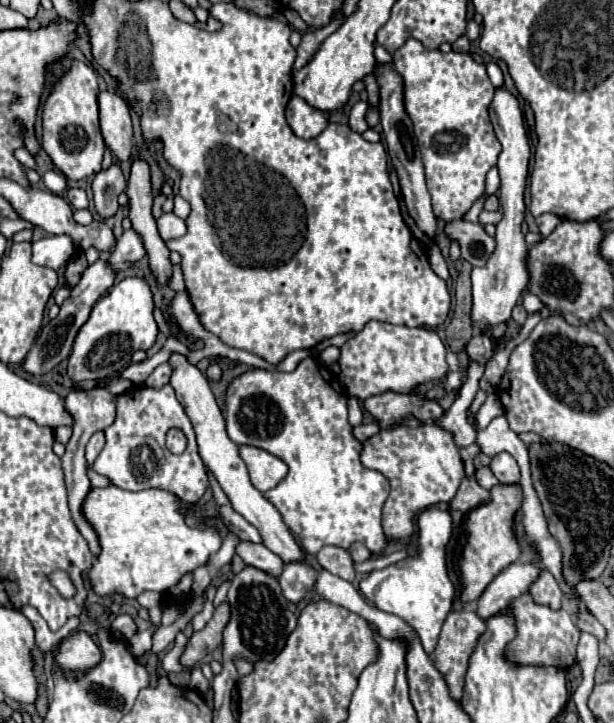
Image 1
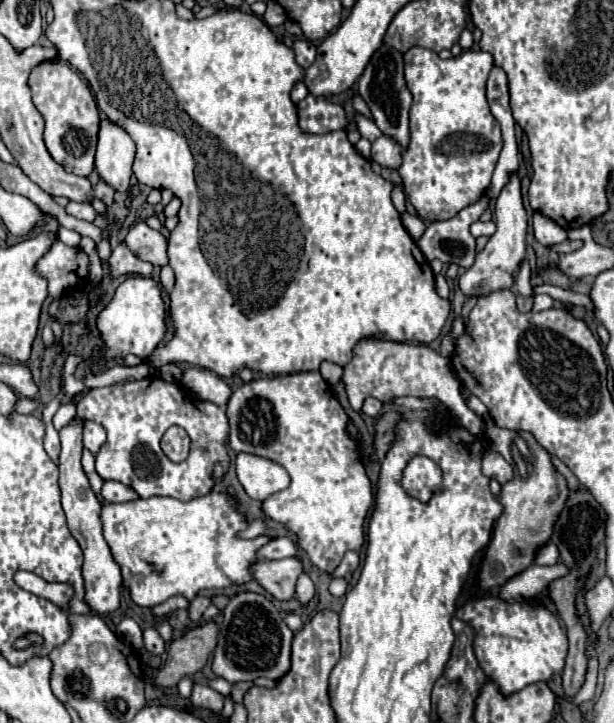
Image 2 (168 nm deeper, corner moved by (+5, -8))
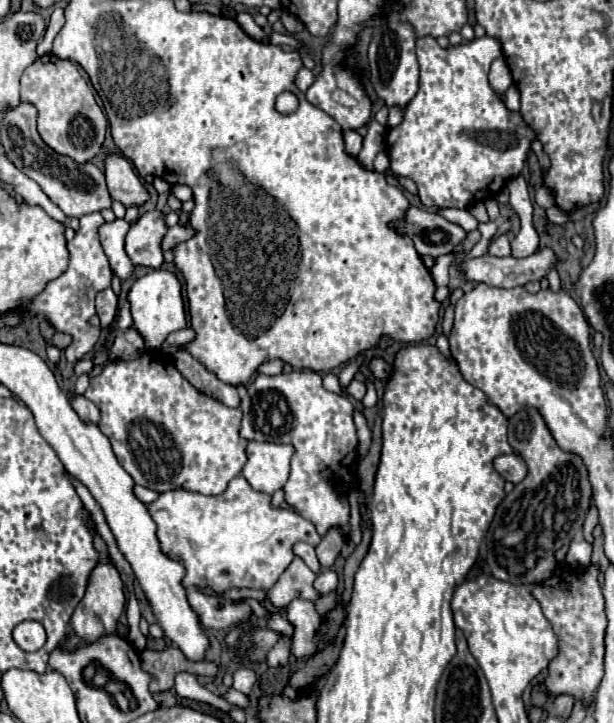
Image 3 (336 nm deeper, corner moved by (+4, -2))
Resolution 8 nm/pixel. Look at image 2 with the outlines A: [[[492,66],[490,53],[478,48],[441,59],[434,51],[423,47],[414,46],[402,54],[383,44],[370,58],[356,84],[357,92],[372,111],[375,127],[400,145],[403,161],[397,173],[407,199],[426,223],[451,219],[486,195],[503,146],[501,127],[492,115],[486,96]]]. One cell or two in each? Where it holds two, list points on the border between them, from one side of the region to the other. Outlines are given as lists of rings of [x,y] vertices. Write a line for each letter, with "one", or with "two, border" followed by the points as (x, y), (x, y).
A: two, border (403, 54), (403, 78), (411, 94), (411, 102), (408, 109), (409, 142), (402, 152)

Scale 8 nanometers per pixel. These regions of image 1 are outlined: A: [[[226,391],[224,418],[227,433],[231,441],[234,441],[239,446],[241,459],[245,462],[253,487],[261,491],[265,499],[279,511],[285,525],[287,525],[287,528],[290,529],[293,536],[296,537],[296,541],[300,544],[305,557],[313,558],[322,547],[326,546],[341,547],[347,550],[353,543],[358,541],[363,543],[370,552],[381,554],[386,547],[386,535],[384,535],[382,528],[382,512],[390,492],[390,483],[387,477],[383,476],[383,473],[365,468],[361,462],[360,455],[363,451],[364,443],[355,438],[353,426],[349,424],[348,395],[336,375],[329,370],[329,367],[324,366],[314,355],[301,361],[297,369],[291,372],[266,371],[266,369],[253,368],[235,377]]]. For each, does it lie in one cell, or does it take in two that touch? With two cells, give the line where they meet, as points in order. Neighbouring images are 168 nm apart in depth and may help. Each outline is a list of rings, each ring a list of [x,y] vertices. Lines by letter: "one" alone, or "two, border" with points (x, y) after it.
A: two, border (239, 446), (249, 444), (263, 448), (286, 465), (285, 476), (261, 493)

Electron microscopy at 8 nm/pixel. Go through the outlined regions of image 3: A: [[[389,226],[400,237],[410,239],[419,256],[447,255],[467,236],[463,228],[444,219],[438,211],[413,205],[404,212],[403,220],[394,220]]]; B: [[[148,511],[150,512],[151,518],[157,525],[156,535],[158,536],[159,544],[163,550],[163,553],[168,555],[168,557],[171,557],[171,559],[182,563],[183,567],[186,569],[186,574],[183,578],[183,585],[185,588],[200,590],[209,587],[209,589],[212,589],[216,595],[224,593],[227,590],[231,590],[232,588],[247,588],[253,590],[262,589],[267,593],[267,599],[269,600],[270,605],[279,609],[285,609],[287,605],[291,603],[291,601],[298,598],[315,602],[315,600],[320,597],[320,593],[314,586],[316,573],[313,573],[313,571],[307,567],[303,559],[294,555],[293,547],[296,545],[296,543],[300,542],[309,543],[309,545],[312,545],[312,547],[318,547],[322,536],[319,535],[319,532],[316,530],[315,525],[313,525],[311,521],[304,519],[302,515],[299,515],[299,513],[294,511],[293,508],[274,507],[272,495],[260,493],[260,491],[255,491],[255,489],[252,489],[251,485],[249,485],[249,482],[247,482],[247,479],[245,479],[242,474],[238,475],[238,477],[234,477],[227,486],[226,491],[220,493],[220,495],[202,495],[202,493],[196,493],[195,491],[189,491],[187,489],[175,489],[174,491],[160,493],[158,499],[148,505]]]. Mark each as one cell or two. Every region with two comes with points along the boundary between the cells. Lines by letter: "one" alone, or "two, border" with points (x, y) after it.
A: one
B: two, border (296, 556), (276, 581), (265, 591)

